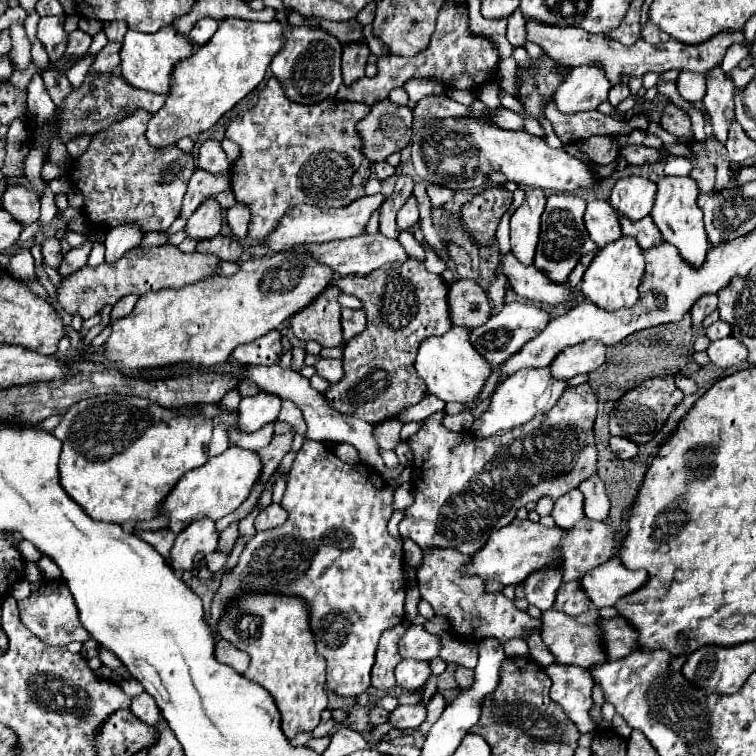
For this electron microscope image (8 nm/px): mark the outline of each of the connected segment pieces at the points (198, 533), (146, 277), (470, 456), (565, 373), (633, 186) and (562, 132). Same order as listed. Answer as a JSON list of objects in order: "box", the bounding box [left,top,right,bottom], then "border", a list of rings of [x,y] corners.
[{"box":[168,520,218,572],"border":[[[202,520],[202,522],[192,522],[186,530],[182,530],[170,550],[168,564],[176,572],[192,570],[194,556],[202,552],[204,556],[210,552],[216,552],[218,546],[218,532],[214,528],[212,520]]]},{"box":[56,246,218,320],"border":[[[154,246],[154,250],[130,250],[114,264],[100,264],[96,268],[84,266],[78,272],[70,274],[56,288],[56,300],[70,316],[80,316],[82,320],[92,318],[104,306],[114,306],[122,296],[136,294],[142,296],[146,292],[156,292],[164,288],[182,288],[186,284],[198,282],[216,272],[218,258],[214,254],[184,254],[176,246]]]},{"box":[400,384,598,556],"border":[[[588,384],[570,386],[558,404],[546,412],[538,414],[538,418],[502,434],[494,434],[490,438],[478,438],[470,432],[452,432],[442,426],[444,412],[438,412],[426,418],[424,426],[418,434],[410,438],[410,448],[414,450],[414,464],[416,470],[416,500],[406,510],[406,518],[400,522],[400,536],[414,540],[420,548],[454,548],[466,556],[478,552],[486,542],[488,536],[508,526],[516,516],[516,500],[518,510],[524,508],[528,502],[538,502],[542,496],[550,496],[558,500],[568,490],[578,488],[578,484],[598,470],[598,450],[594,444],[594,418],[598,414],[598,396]]]},{"box":[550,342,606,378],"border":[[[580,342],[574,348],[562,350],[550,364],[554,378],[574,378],[578,374],[588,374],[606,362],[606,346],[600,342]]]},{"box":[612,176,656,220],"border":[[[642,176],[620,178],[612,190],[612,206],[630,220],[640,220],[650,214],[656,198],[656,184]]]},{"box":[546,104,650,144],"border":[[[546,104],[546,118],[552,122],[556,136],[564,144],[580,142],[590,136],[618,136],[630,134],[632,130],[648,130],[650,114],[640,112],[630,120],[620,120],[612,116],[604,116],[596,110],[578,112],[578,114],[562,114],[554,104]]]}]

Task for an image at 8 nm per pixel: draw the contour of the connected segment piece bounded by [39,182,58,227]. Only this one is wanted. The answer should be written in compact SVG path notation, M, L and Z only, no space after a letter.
M44 182L46 184L45 191L41 197L41 208L40 208L40 217L39 221L41 221L41 226L46 226L52 219L55 217L58 209L55 205L54 196L51 189L48 188L48 182Z

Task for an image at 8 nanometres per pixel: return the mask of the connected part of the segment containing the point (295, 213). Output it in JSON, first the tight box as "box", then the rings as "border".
{"box":[262,194,384,252],"border":[[[372,194],[372,196],[364,196],[358,198],[356,202],[352,202],[350,206],[344,208],[318,208],[318,206],[294,206],[290,208],[278,222],[278,230],[274,230],[274,234],[270,234],[270,238],[262,240],[262,244],[270,250],[270,252],[284,252],[296,246],[304,246],[304,244],[322,244],[322,242],[330,242],[330,240],[344,240],[344,238],[352,238],[364,232],[368,218],[372,216],[372,212],[376,208],[380,208],[384,202],[382,194]]]}

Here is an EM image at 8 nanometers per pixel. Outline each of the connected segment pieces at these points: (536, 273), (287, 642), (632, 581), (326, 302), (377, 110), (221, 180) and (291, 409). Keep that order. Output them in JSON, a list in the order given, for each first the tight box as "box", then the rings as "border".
[{"box":[500,252,570,306],"border":[[[506,252],[500,264],[504,276],[510,280],[510,286],[520,298],[546,306],[558,306],[570,300],[570,288],[566,284],[554,284],[534,266],[522,266],[514,254]]]},{"box":[216,594,328,738],"border":[[[242,594],[238,602],[230,604],[226,610],[226,618],[218,622],[216,632],[220,638],[234,644],[238,650],[250,654],[250,666],[244,672],[248,680],[264,686],[276,700],[276,706],[282,714],[282,730],[288,738],[294,738],[298,732],[312,732],[320,724],[320,714],[328,708],[328,694],[324,690],[326,684],[326,660],[316,652],[314,634],[310,630],[310,604],[302,602],[302,598],[282,598],[280,594]]]},{"box":[582,558,648,608],"border":[[[618,558],[586,572],[582,584],[596,608],[610,608],[622,596],[640,590],[648,582],[646,570],[628,570]]]},{"box":[288,286,342,348],"border":[[[330,286],[310,306],[306,306],[306,310],[300,310],[290,318],[288,324],[298,340],[314,340],[324,348],[342,346],[338,294],[340,290],[336,286]]]},{"box":[356,100,412,162],"border":[[[390,100],[376,102],[366,118],[356,126],[362,140],[362,154],[372,162],[384,162],[390,154],[408,146],[412,136],[412,110],[392,104]]]},{"box":[180,170,230,218],"border":[[[196,170],[188,182],[188,192],[184,196],[184,204],[180,210],[180,218],[188,218],[194,214],[200,206],[200,202],[206,200],[206,196],[214,196],[218,192],[230,190],[230,178],[228,174],[210,174],[206,170]]]},{"box":[280,400,306,434],"border":[[[282,400],[282,410],[280,410],[280,420],[286,420],[288,424],[292,424],[298,434],[304,434],[306,432],[306,424],[304,424],[304,418],[302,418],[302,412],[294,406],[294,402],[290,400]]]}]

